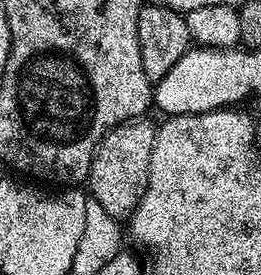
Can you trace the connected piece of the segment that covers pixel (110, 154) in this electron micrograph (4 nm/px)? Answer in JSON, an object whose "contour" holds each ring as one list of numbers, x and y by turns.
{"contour":[[131,119,115,125,100,139,94,149,94,158,90,164,90,173,85,184,90,185,88,193,104,207,108,215,117,219,129,218,138,205,138,198,146,190,148,163,152,155,155,122,147,119]]}

